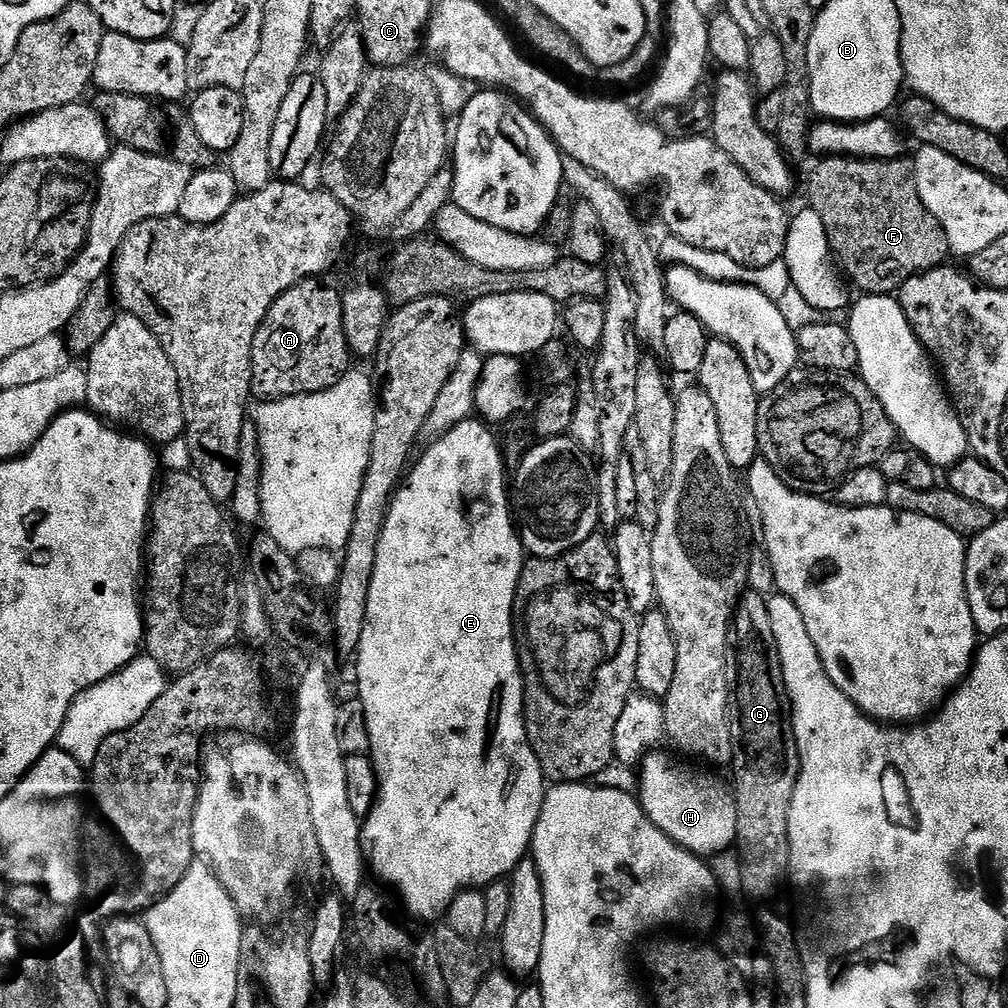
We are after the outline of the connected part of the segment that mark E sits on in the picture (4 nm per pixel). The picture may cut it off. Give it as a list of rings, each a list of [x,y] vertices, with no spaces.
[[[469,418],[462,421],[461,424],[454,425],[443,436],[431,441],[426,448],[428,449],[424,453],[422,453],[423,451],[419,453],[419,456],[421,455],[420,461],[416,465],[415,463],[411,465],[410,471],[406,476],[406,482],[401,483],[400,487],[396,489],[396,494],[392,498],[392,504],[388,508],[388,517],[384,523],[382,538],[378,542],[378,558],[374,562],[374,578],[370,578],[370,598],[366,601],[366,626],[362,630],[362,642],[360,643],[360,649],[355,654],[354,663],[356,663],[356,684],[360,687],[358,699],[360,699],[362,706],[366,710],[366,726],[370,730],[370,755],[376,767],[378,782],[380,783],[380,793],[376,796],[376,804],[372,808],[372,813],[366,817],[362,824],[364,858],[371,875],[373,872],[378,879],[385,880],[390,887],[396,888],[397,894],[404,899],[404,904],[408,907],[410,915],[417,916],[420,920],[436,920],[439,916],[441,919],[447,913],[448,908],[452,905],[452,899],[459,892],[480,890],[494,883],[495,880],[511,877],[512,871],[518,866],[518,862],[529,855],[532,847],[532,835],[538,826],[538,818],[544,805],[546,781],[544,779],[544,772],[540,769],[538,758],[528,741],[526,726],[524,725],[524,678],[520,675],[520,656],[516,653],[512,607],[516,601],[516,587],[520,581],[520,571],[522,571],[526,563],[526,553],[523,544],[520,542],[518,529],[513,517],[510,515],[510,492],[506,484],[504,488],[506,469],[504,467],[504,457],[500,455],[497,433],[485,421],[479,418]]]

